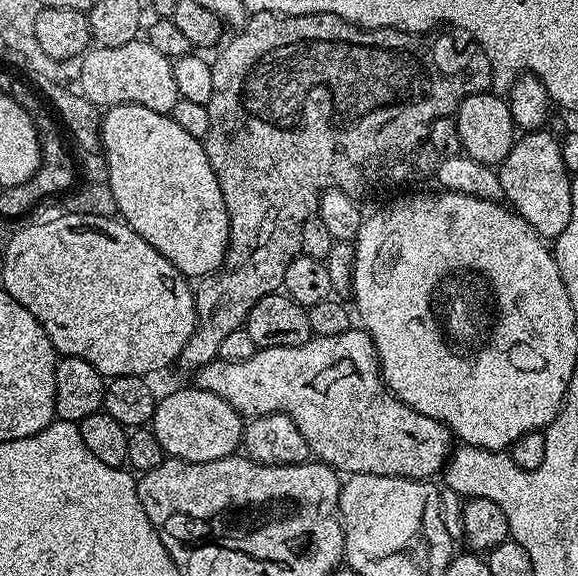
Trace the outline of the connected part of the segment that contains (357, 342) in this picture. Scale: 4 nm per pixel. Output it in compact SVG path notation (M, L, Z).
M362 328L346 330L345 332L341 332L341 336L325 336L324 338L313 336L305 344L294 346L293 348L256 349L255 354L249 356L249 360L226 362L225 360L216 358L215 361L205 364L205 368L194 371L193 382L200 390L208 390L209 392L213 392L213 396L221 396L221 400L229 400L229 404L233 404L235 411L238 414L246 416L248 419L265 416L266 414L284 414L285 416L289 416L289 420L293 420L293 424L297 424L297 428L301 428L301 436L305 436L312 455L318 461L325 463L326 466L332 466L337 472L342 472L347 476L352 474L372 474L373 476L397 476L398 478L422 478L424 480L431 480L446 466L447 459L450 458L453 449L451 429L429 416L421 416L421 412L409 408L400 398L396 398L388 390L387 385L383 382L383 374L379 370L379 357L375 351L373 340L368 336L366 330Z

